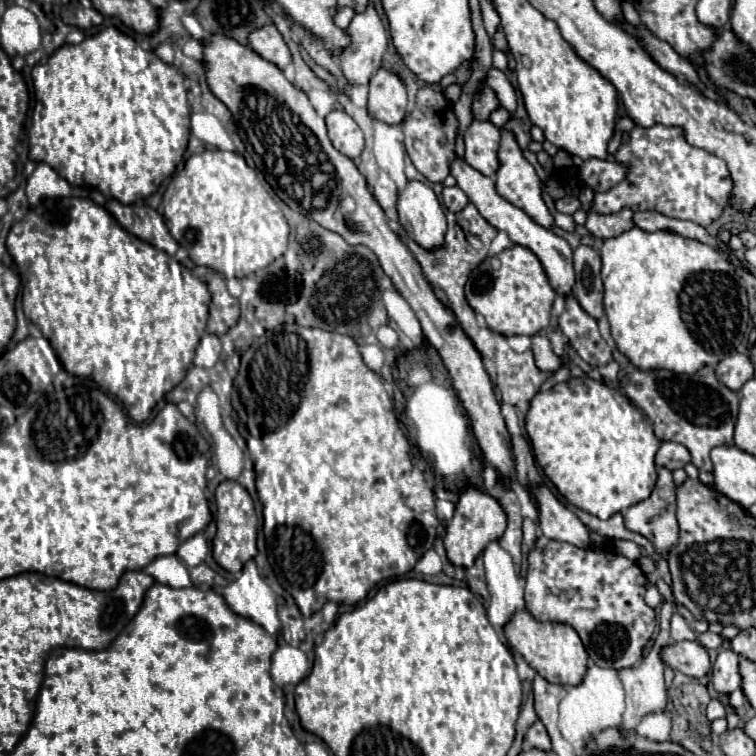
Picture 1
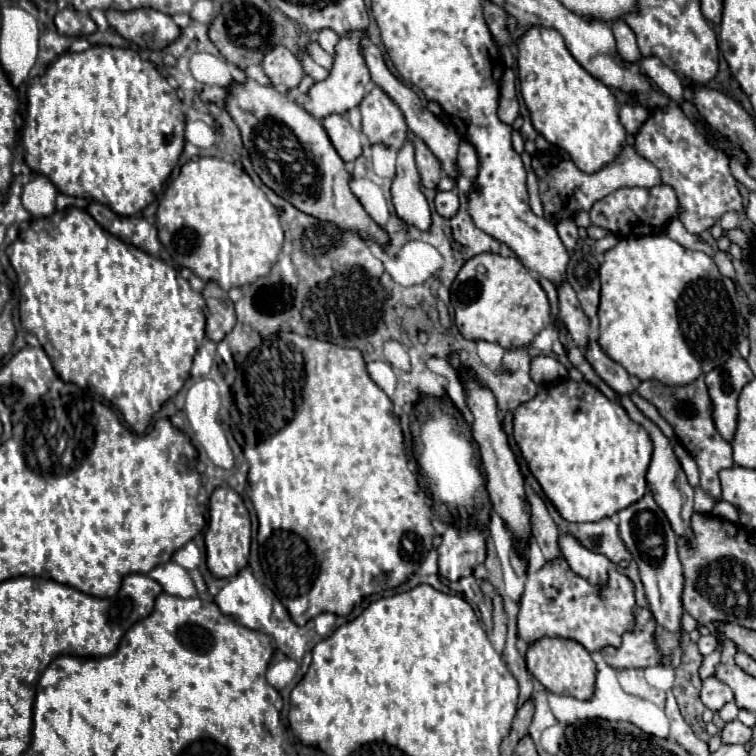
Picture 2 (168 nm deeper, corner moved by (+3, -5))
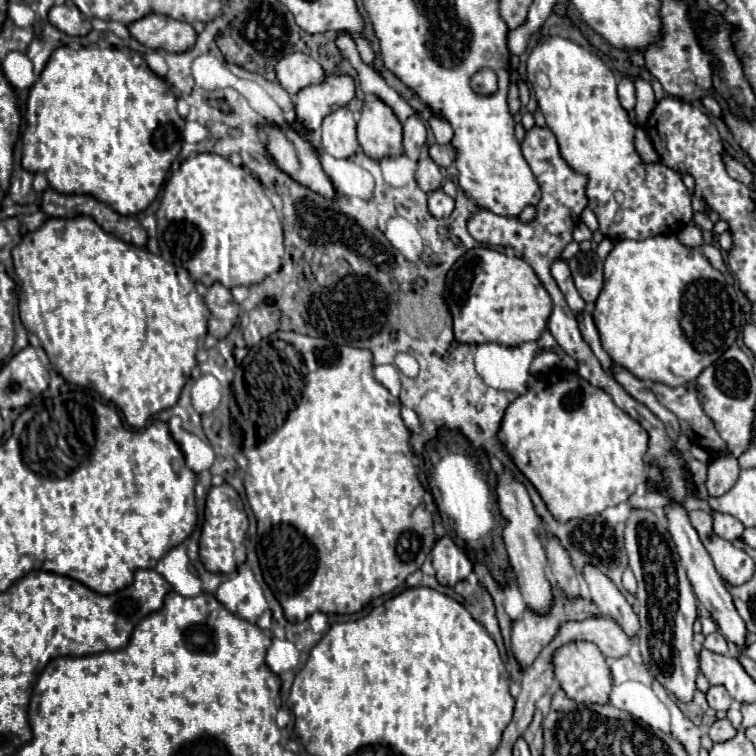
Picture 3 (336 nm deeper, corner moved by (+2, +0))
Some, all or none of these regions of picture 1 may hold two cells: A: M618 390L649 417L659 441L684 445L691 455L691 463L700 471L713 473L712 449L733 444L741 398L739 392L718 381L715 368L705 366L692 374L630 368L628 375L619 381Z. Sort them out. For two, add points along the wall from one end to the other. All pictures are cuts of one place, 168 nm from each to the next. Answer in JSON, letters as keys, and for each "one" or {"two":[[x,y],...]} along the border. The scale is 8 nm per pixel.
{"A":"one"}

